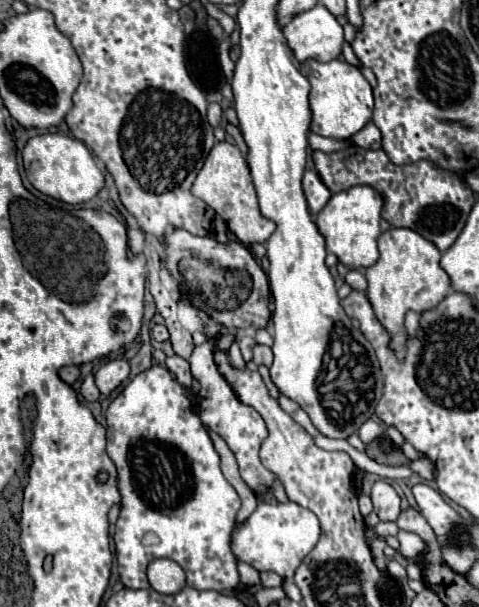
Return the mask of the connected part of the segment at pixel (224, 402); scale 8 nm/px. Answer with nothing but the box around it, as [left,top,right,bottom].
[189,333,275,497]

